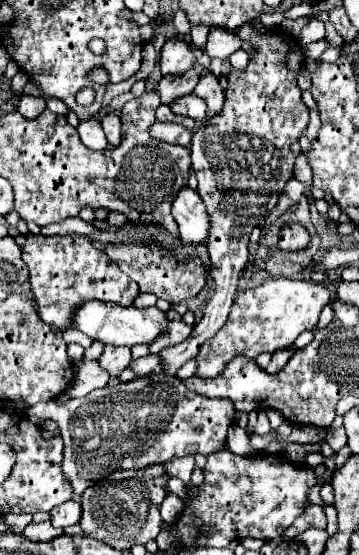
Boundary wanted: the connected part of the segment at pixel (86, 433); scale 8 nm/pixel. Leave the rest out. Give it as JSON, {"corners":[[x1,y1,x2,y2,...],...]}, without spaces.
{"corners":[[167,371,153,373,151,377,137,377,133,381,113,381,101,389,91,391,87,397,69,399,65,405,57,405,55,401,37,403,29,407,25,415,29,415,29,421,38,427,47,419,59,425,61,437,65,441,63,473,73,483,73,491,77,497,81,497,81,493,89,485,103,479,105,475,111,475,113,471,141,469,155,463,165,463,173,457,195,453,211,455,223,449,227,429,235,423,235,407,229,399,205,399,189,391,177,375,169,375]]}

